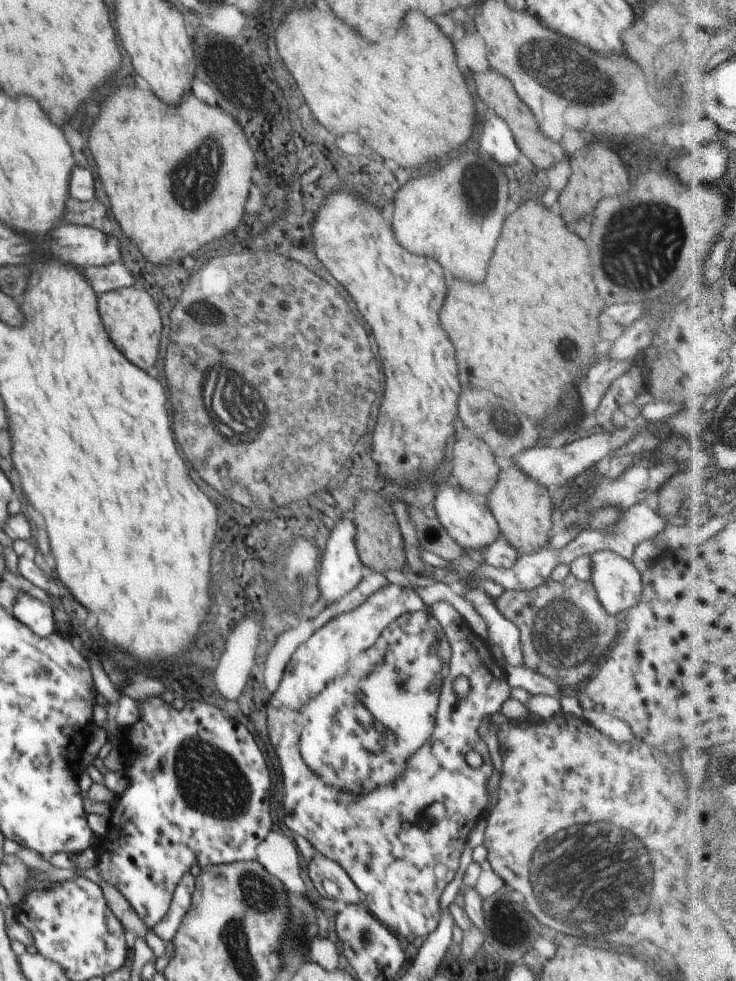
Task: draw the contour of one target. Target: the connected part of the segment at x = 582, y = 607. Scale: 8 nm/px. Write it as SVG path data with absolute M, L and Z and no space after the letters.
M573 574L555 581L548 578L544 583L529 591L505 590L494 599L498 612L511 620L520 630L521 650L524 666L555 680L559 686L574 686L578 682L588 682L594 676L602 656L611 648L619 634L618 618L608 614L597 599L591 580L581 581Z

